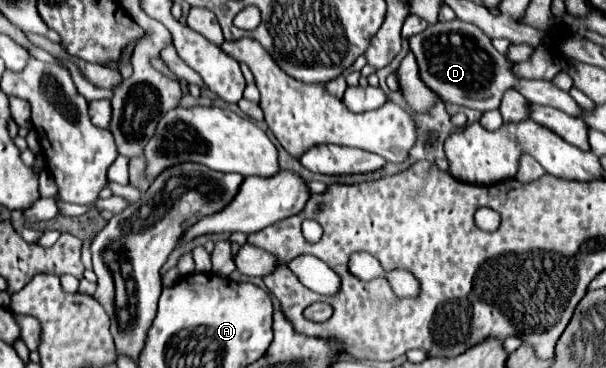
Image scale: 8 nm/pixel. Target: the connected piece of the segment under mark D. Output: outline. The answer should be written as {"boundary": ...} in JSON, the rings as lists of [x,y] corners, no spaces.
{"boundary":[[[463,20],[437,22],[431,28],[427,28],[427,32],[413,36],[409,46],[417,58],[419,76],[423,84],[427,84],[427,88],[431,88],[443,102],[487,112],[487,110],[497,110],[505,90],[517,88],[533,104],[553,106],[575,118],[583,114],[583,108],[573,100],[573,96],[557,88],[553,82],[523,80],[513,76],[511,62],[493,48],[491,40],[477,26],[469,22]]]}

